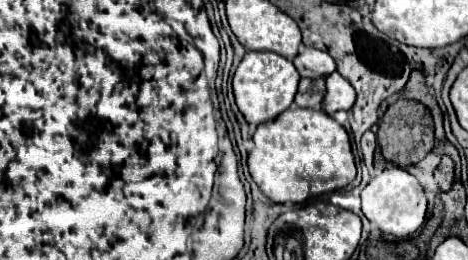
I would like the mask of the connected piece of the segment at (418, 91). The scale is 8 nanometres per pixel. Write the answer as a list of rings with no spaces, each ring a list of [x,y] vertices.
[[[415,69],[411,73],[405,89],[401,91],[401,97],[405,97],[405,99],[417,99],[425,107],[429,107],[429,111],[433,115],[433,121],[435,121],[435,139],[445,137],[445,131],[443,131],[443,113],[441,113],[435,97],[429,93],[429,89],[425,85],[425,75],[419,69]]]

